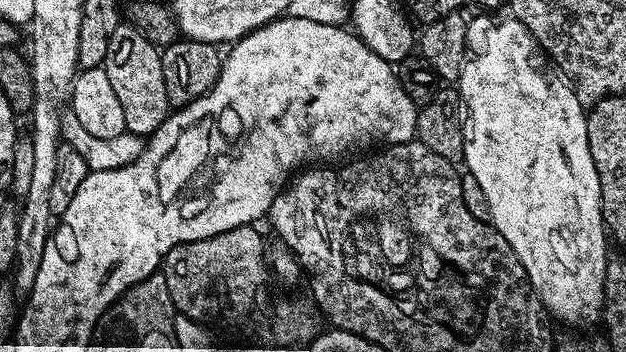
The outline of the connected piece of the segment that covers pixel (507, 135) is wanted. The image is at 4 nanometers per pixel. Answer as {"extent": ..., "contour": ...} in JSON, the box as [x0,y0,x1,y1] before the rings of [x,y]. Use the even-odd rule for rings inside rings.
{"extent":[457,17,609,323],"contour":[[[506,17],[500,21],[496,27],[491,27],[487,31],[487,36],[483,39],[483,48],[475,56],[468,58],[463,64],[463,72],[459,74],[457,80],[457,90],[463,99],[465,108],[465,149],[463,150],[463,163],[466,170],[473,177],[477,177],[481,189],[485,189],[485,197],[489,200],[490,224],[495,227],[505,241],[517,253],[533,289],[539,294],[544,308],[552,316],[564,319],[567,323],[591,323],[595,318],[600,318],[603,310],[603,290],[605,289],[606,265],[609,258],[607,243],[609,236],[606,227],[603,226],[603,214],[601,213],[601,181],[597,173],[597,165],[593,165],[593,157],[589,153],[589,137],[587,136],[587,116],[585,109],[577,101],[575,90],[566,81],[558,78],[546,79],[541,72],[535,68],[535,51],[537,44],[535,39],[525,29],[525,25],[520,19]]]}

